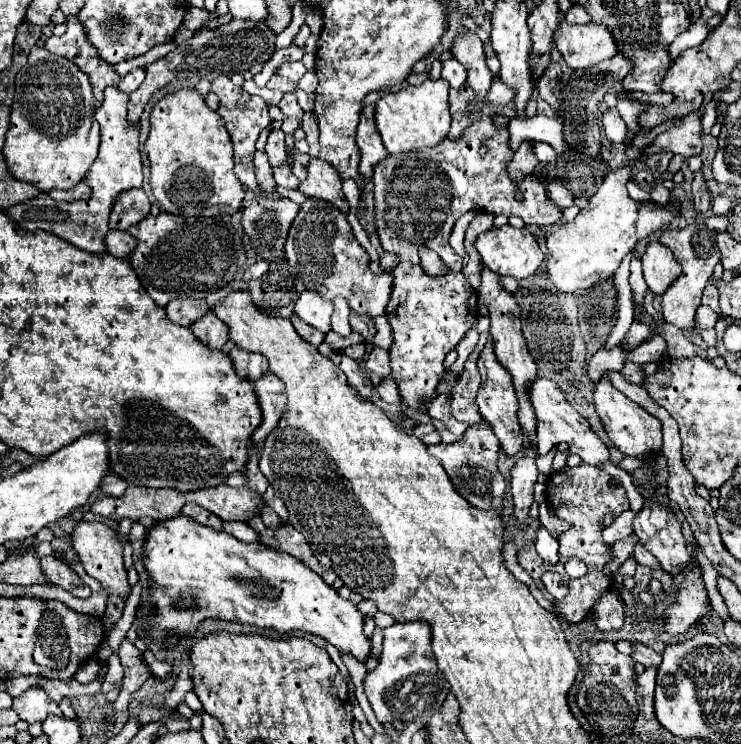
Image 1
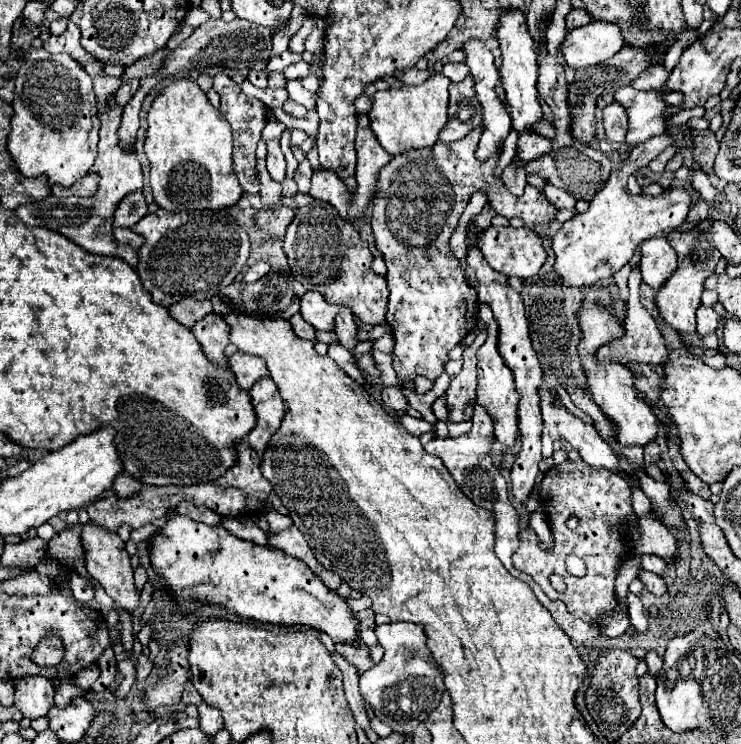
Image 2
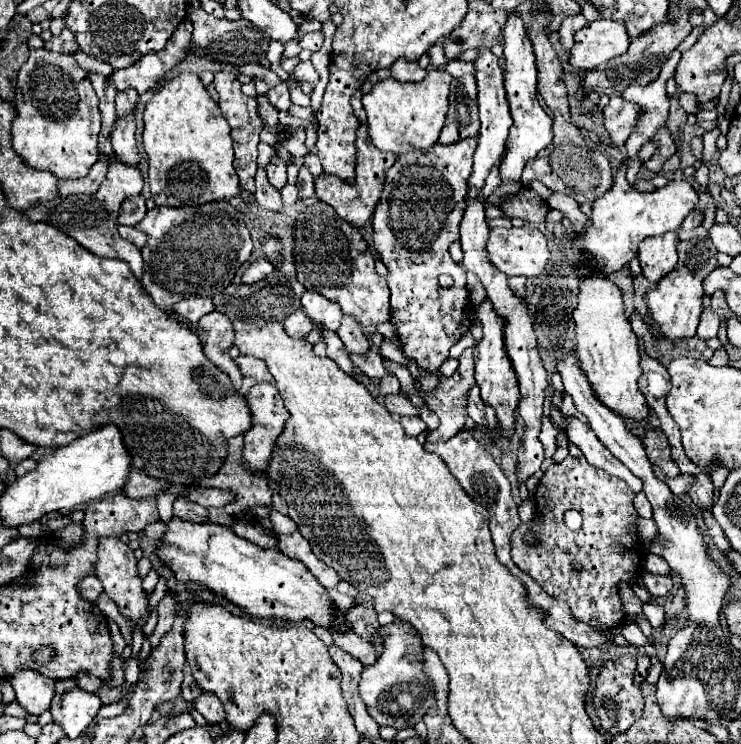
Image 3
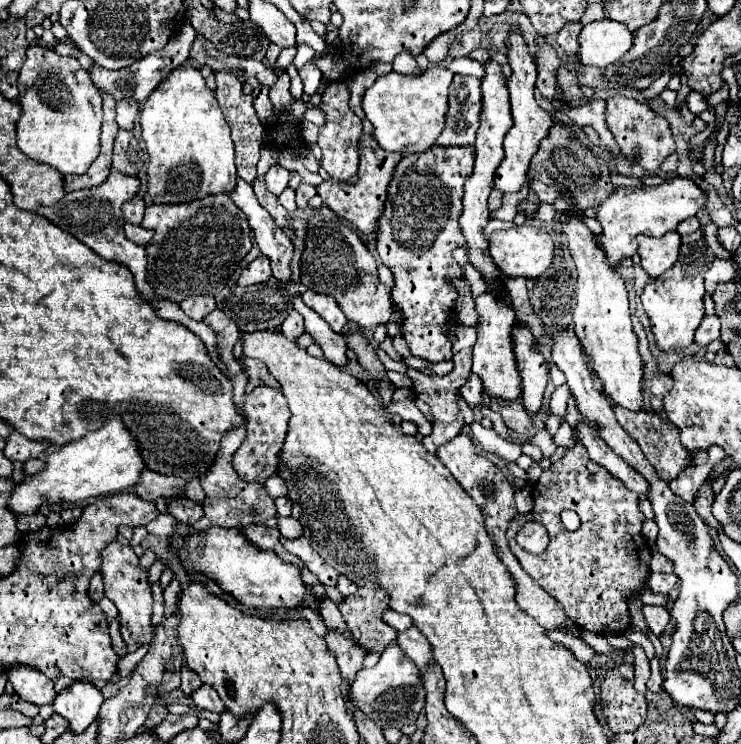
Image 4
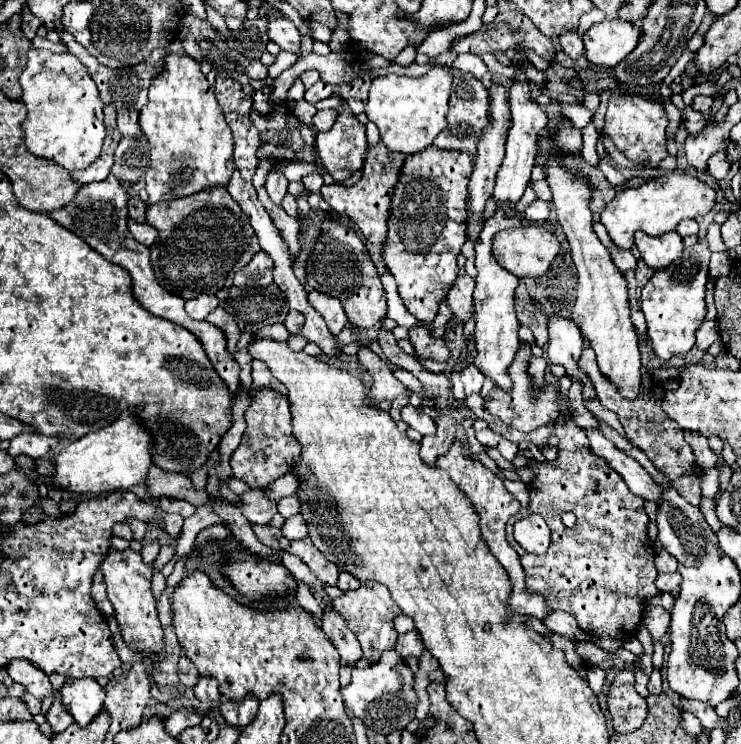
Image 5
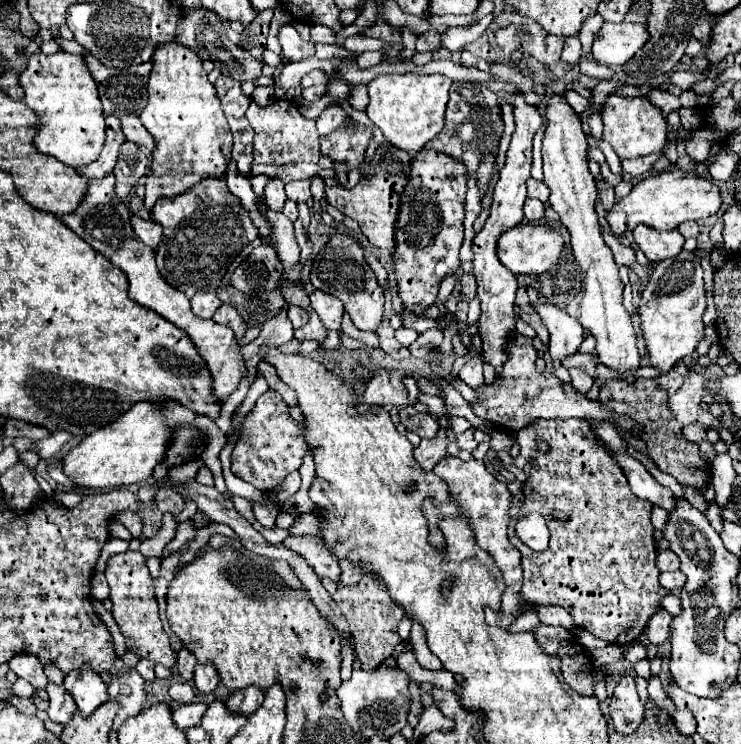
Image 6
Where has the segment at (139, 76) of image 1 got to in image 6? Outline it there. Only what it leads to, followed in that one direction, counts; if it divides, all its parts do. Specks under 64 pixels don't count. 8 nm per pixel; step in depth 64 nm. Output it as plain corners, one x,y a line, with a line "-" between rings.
124,116
124,118
120,118
120,128
122,128
126,140
130,140
130,142
134,142
134,144
138,144
138,146
148,148
148,152
154,150
154,146
152,146
154,140
152,140
152,136
146,132
146,128
142,126
142,122
140,122
138,116

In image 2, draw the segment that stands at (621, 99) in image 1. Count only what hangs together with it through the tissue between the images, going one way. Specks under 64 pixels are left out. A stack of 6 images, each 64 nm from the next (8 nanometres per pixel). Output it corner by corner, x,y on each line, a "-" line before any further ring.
624,86
616,90
614,98
628,114
626,144
640,144
666,130
666,104
662,102
662,92
638,92
630,86

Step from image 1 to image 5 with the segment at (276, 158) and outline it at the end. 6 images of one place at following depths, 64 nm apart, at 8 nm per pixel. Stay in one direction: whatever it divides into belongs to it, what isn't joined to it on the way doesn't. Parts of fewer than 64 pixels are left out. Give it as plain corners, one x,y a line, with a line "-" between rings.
270,170
268,172
268,176
266,176
266,190
268,190
268,196
276,202
276,204
280,204
282,202
282,198
284,198
284,194
286,194
286,188
288,188
288,180
284,178
284,174
282,172
276,172
276,170

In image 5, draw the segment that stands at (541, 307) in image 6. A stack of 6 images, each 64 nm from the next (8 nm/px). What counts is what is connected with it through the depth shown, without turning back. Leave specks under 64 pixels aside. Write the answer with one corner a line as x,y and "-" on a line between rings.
552,316
548,320
548,332
550,332
550,340
548,340
548,358
550,358
550,362
562,364
566,374
572,380
582,382
584,400
598,398
592,384
590,384
590,380
588,380
588,376
578,366
578,360
580,360
582,350
584,350
584,338
582,338
578,326
572,320

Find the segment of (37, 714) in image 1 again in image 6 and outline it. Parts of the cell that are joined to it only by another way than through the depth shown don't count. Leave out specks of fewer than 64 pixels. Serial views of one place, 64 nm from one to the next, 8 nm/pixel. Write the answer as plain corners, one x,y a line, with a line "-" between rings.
20,654
20,656
14,656
10,662
8,662
10,670
18,676
18,678
24,678
28,680
36,690
40,688
46,688
48,684
48,678
42,670
42,664
36,656
30,656
30,654

